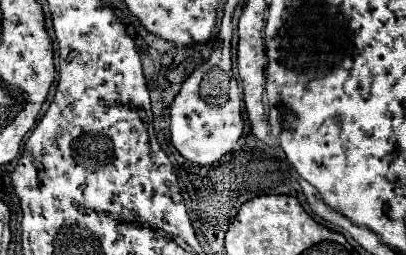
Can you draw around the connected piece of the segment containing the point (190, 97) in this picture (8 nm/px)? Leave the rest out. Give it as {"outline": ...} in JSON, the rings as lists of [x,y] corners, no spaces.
{"outline":[[[216,44],[206,64],[198,66],[190,78],[182,84],[170,106],[170,134],[174,148],[190,162],[208,166],[232,152],[236,142],[242,138],[242,98],[238,82],[232,76],[232,54],[230,44]]]}

